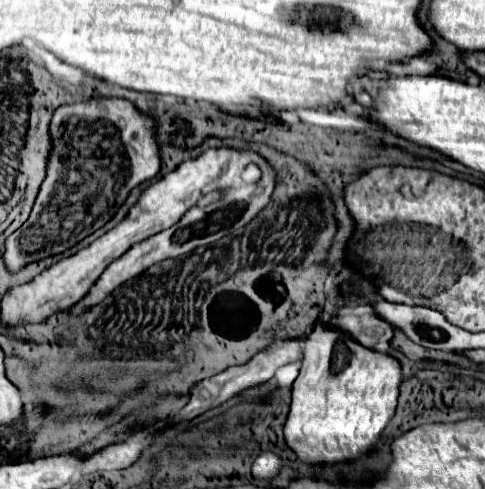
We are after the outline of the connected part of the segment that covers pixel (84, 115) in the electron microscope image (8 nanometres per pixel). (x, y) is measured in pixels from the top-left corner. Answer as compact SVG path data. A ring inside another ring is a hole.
M117 98L67 104L55 110L51 122L51 134L55 138L47 178L39 190L29 220L19 230L15 230L5 242L3 258L11 272L17 272L29 262L37 262L41 258L65 252L67 248L75 246L79 240L83 240L85 236L101 228L105 222L109 222L109 218L117 212L117 208L125 202L125 198L135 186L139 186L145 180L151 180L159 172L159 148L153 140L151 122L153 120L141 114L131 102Z

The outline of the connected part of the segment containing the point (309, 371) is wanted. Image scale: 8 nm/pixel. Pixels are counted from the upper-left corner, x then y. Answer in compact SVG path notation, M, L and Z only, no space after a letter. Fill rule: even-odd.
M321 322L313 326L311 336L305 342L303 366L297 380L293 382L293 402L285 422L285 442L287 446L305 462L307 466L331 466L337 462L355 462L369 454L381 440L383 430L391 422L397 410L397 396L401 384L401 366L395 358L377 354L359 346L347 334L325 328Z

